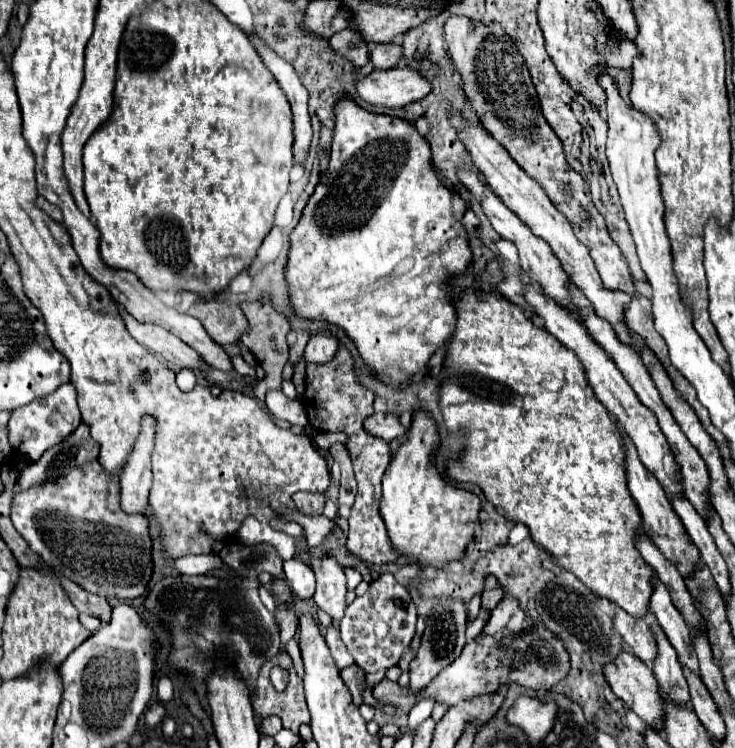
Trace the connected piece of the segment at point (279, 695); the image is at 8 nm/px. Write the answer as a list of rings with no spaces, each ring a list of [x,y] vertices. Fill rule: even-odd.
[[[276,654],[262,666],[260,678],[256,682],[256,694],[252,696],[252,706],[258,716],[260,714],[262,716],[272,716],[272,714],[280,716],[282,726],[292,732],[298,732],[300,724],[310,722],[308,706],[304,700],[304,688],[302,688],[300,680],[296,678],[292,658],[288,654]],[[274,666],[280,666],[290,672],[288,686],[282,692],[278,692],[270,682],[270,672]]]

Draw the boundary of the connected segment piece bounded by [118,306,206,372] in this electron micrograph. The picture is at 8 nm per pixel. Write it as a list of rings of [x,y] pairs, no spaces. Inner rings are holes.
[[[118,306],[118,312],[120,312],[130,336],[136,342],[140,342],[142,346],[148,346],[152,354],[164,358],[176,370],[188,368],[188,370],[198,372],[198,370],[206,368],[206,364],[196,354],[196,350],[186,346],[170,330],[164,330],[162,326],[156,326],[150,322],[136,322],[136,318],[132,318],[128,312],[124,312],[124,306]]]

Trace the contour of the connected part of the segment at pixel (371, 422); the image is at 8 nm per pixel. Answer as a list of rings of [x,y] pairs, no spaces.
[[[376,412],[370,418],[366,418],[364,430],[384,442],[392,442],[394,438],[404,434],[404,426],[400,424],[398,416],[388,414],[388,412]]]

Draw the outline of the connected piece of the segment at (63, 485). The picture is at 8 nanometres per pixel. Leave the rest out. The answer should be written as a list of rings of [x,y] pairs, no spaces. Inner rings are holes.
[[[88,462],[78,470],[72,470],[66,478],[60,478],[56,484],[48,482],[32,490],[18,490],[12,502],[10,520],[20,536],[32,546],[32,550],[50,566],[54,572],[70,578],[84,590],[98,594],[102,598],[136,598],[144,594],[146,584],[152,576],[152,558],[150,558],[150,536],[148,520],[142,514],[124,514],[120,510],[120,484],[118,478],[110,478],[102,466]]]

